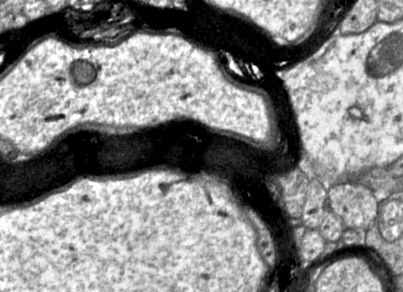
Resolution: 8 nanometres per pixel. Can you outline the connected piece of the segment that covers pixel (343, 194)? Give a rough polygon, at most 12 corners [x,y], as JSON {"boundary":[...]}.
{"boundary":[[328,185],[327,208],[345,228],[366,231],[378,215],[368,187]]}

